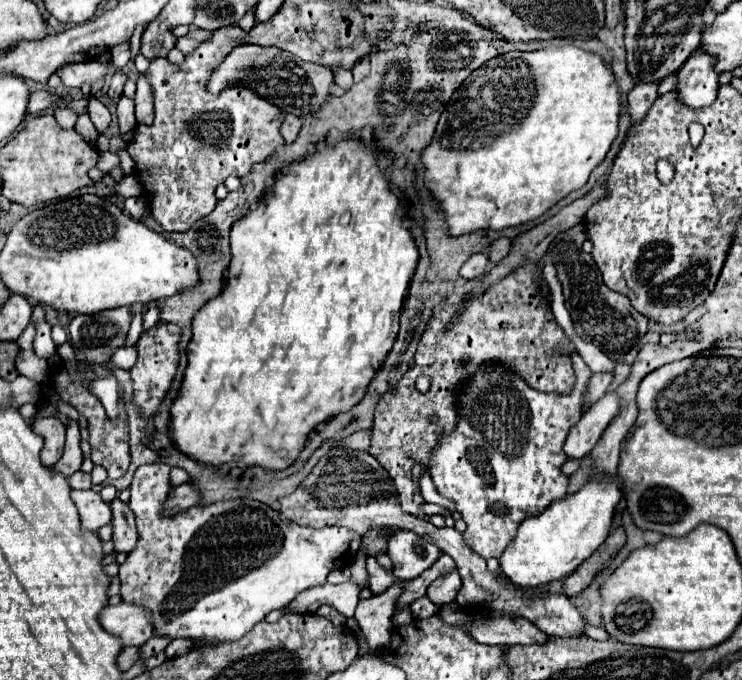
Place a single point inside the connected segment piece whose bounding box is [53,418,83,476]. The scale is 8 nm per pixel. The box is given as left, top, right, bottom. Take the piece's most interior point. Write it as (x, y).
(70, 462)

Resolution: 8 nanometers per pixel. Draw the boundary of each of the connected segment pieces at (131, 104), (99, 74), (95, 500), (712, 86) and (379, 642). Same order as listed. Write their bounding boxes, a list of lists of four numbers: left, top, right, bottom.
[[117,94,137,134],[59,60,111,88],[71,490,111,532],[677,50,719,106],[355,580,405,650]]

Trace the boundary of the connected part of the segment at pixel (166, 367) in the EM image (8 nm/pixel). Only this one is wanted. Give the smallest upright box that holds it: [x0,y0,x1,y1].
[131,324,181,418]

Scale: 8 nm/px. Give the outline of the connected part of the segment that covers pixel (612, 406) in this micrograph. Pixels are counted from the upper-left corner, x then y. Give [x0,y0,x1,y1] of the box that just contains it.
[565,392,621,458]

